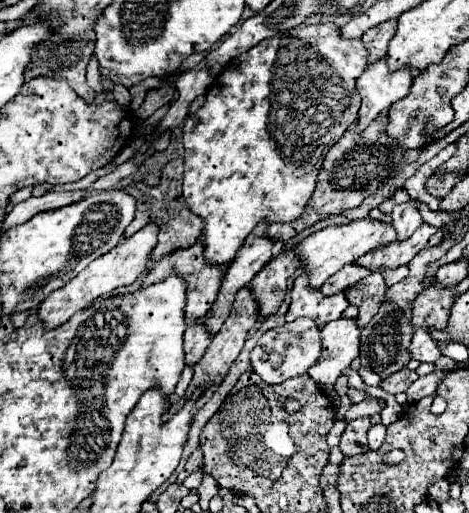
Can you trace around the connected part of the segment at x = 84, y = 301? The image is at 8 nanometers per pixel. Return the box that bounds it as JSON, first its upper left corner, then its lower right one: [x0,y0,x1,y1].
[37,226,157,330]

